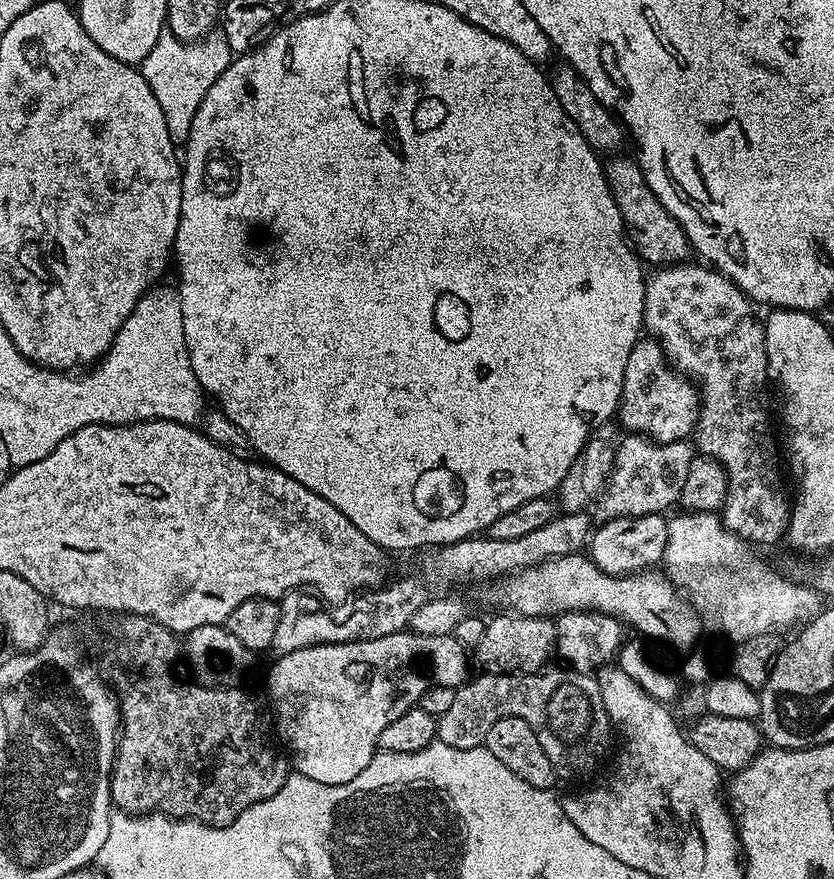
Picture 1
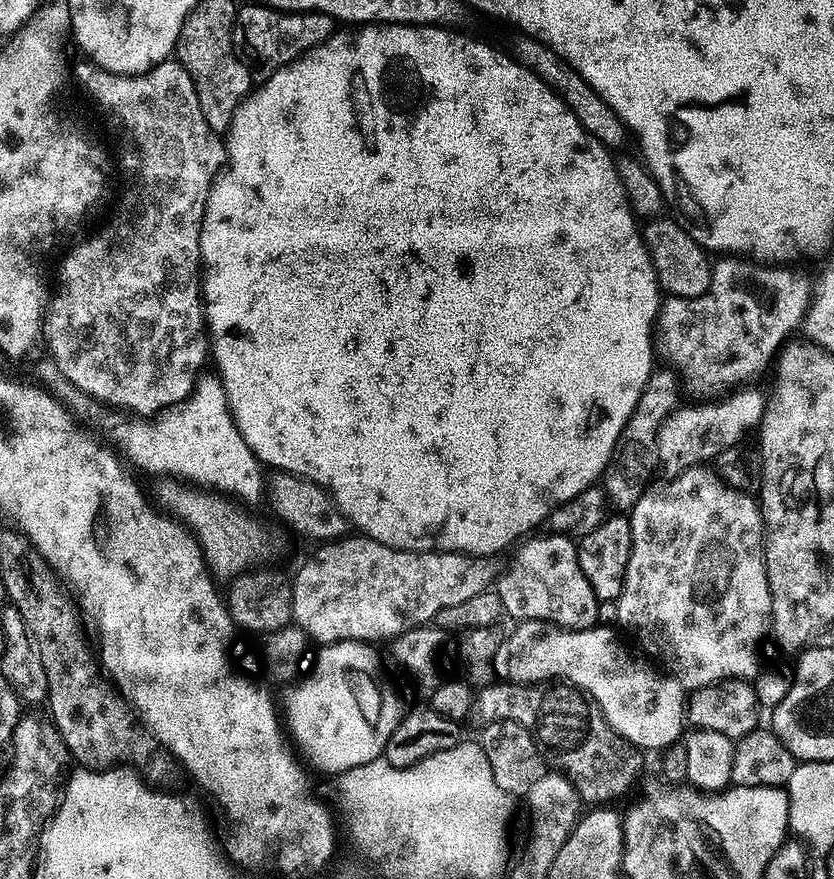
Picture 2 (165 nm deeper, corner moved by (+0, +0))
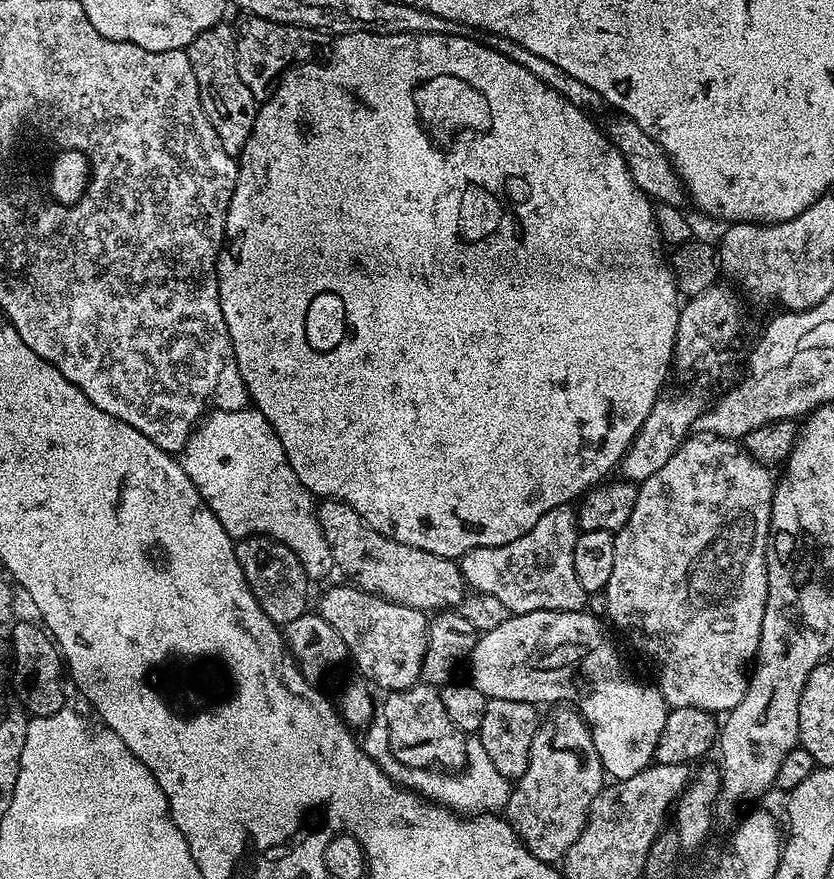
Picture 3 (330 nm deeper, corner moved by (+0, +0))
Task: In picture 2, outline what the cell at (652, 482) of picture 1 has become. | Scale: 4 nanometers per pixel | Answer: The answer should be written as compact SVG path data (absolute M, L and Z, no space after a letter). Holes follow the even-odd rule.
M736 390L715 402L692 406L696 408L677 407L660 423L656 431L656 455L662 472L664 468L665 477L681 476L688 468L715 461L720 453L735 449L736 443L750 428L755 429L759 425L765 397L744 391L748 390Z

